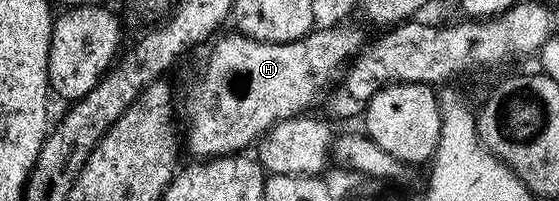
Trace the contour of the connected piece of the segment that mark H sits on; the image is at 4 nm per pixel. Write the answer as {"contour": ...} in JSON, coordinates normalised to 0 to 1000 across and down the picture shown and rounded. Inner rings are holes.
{"contour":[[[612,109],[592,139],[564,139],[537,199],[519,199],[513,219],[476,219],[449,179],[419,174],[394,174],[376,224],[377,284],[370,299],[370,343],[365,348],[363,383],[336,448],[335,483],[327,498],[327,577],[335,592],[331,736],[349,786],[433,761],[449,711],[451,731],[470,692],[499,602],[555,562],[560,542],[556,532],[571,493],[572,512],[594,453],[610,363],[653,234],[648,149],[633,139],[628,109]]]}

